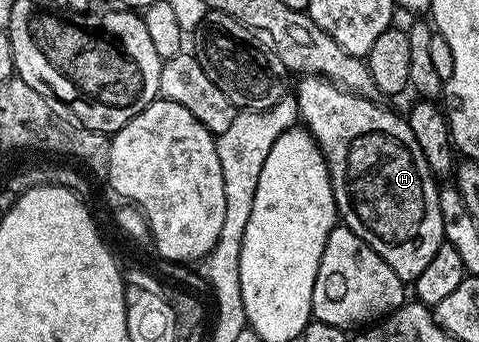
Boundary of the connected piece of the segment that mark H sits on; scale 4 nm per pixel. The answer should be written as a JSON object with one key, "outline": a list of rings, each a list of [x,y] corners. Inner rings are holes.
{"outline":[[[306,75],[299,81],[302,82],[299,83],[298,90],[296,90],[298,115],[306,132],[313,135],[314,142],[318,144],[320,151],[326,157],[326,166],[330,172],[330,182],[334,188],[334,198],[336,199],[341,224],[347,225],[352,232],[360,235],[360,239],[364,239],[364,243],[368,243],[368,247],[372,247],[372,251],[376,251],[376,255],[380,255],[380,259],[384,259],[384,263],[388,263],[388,267],[392,267],[392,271],[396,271],[396,275],[403,283],[414,282],[420,275],[420,271],[424,271],[424,267],[428,267],[432,255],[436,255],[436,251],[444,244],[444,227],[440,223],[440,199],[438,198],[440,185],[435,178],[434,172],[430,170],[428,163],[424,159],[424,151],[420,151],[420,147],[412,135],[409,120],[405,116],[397,117],[392,110],[377,105],[379,103],[377,100],[368,97],[357,97],[355,93],[349,93],[348,90],[333,85],[324,77]]]}

